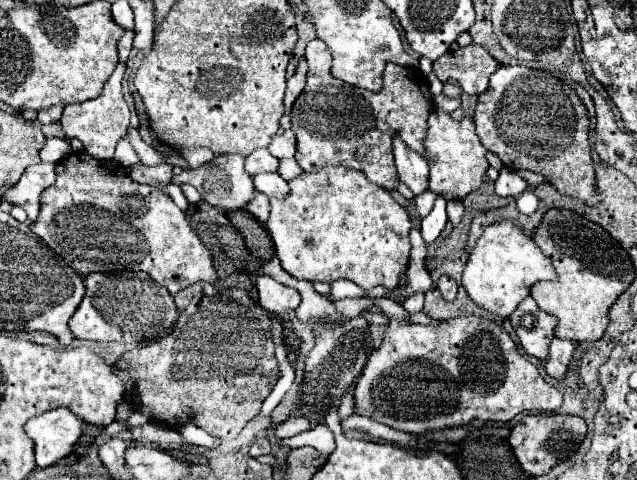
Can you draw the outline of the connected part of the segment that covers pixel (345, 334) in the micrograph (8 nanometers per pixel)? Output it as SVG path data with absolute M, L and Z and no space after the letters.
M271 259L269 263L265 263L255 275L269 275L287 287L295 287L301 293L301 305L295 311L297 319L301 323L315 321L315 347L309 351L305 359L305 377L303 377L301 391L299 391L299 409L309 407L309 411L305 413L305 419L311 425L317 425L321 421L321 409L325 415L333 405L339 405L343 395L349 391L351 385L355 385L357 377L361 375L365 361L367 361L367 347L371 341L369 323L361 315L353 319L343 317L335 309L329 297L319 295L309 281L299 281L287 275L287 271L283 271L281 265L277 263L277 259Z

